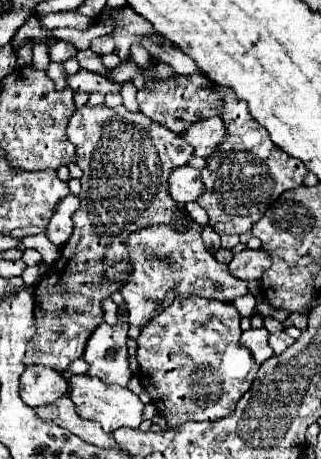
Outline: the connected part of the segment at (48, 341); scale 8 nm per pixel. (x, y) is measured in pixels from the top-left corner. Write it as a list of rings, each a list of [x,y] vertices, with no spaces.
[[[105,104],[103,106],[81,106],[73,112],[73,116],[69,118],[69,124],[67,124],[67,138],[73,142],[75,150],[77,150],[77,166],[83,170],[83,178],[81,178],[81,194],[79,194],[79,210],[73,214],[73,222],[75,222],[75,230],[71,234],[71,238],[67,240],[67,244],[61,248],[61,258],[51,266],[51,274],[47,274],[45,280],[41,280],[37,284],[37,292],[35,292],[35,334],[33,338],[27,342],[27,354],[23,358],[23,364],[25,366],[31,366],[31,364],[43,364],[43,366],[51,366],[53,370],[57,372],[67,372],[69,370],[69,364],[77,358],[83,356],[83,350],[85,350],[85,344],[87,344],[87,338],[95,332],[95,328],[99,324],[103,324],[103,310],[101,310],[101,302],[105,298],[111,296],[111,292],[119,292],[123,288],[123,284],[127,282],[129,274],[131,274],[131,264],[129,264],[129,252],[125,248],[125,238],[131,234],[131,232],[137,232],[141,228],[147,228],[147,226],[159,226],[159,224],[167,224],[167,226],[175,226],[175,230],[187,230],[187,214],[179,210],[179,204],[175,200],[171,200],[171,194],[167,190],[167,180],[169,180],[169,174],[171,170],[175,170],[177,166],[187,166],[189,160],[193,158],[193,150],[187,142],[183,142],[181,136],[177,136],[175,132],[155,124],[151,118],[143,116],[141,112],[129,112],[125,106],[117,106],[117,108],[107,108]]]

